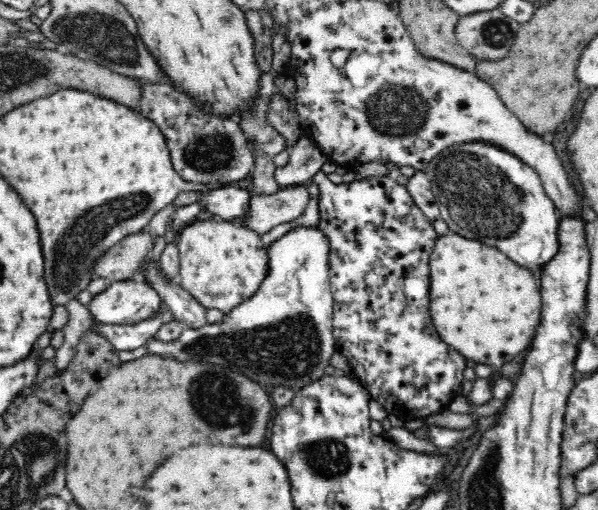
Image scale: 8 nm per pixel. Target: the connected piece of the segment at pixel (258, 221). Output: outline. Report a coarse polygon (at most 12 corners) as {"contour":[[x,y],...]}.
{"contour":[[303,185],[252,194],[237,222],[262,235],[299,218],[310,198]]}

